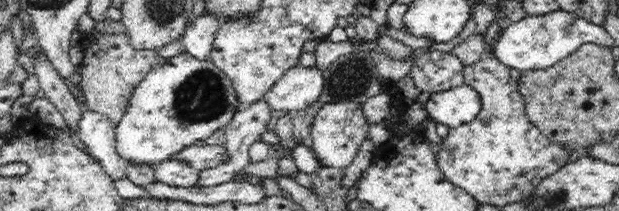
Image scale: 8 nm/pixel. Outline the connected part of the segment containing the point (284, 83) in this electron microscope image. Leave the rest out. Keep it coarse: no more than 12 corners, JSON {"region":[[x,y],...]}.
{"region":[[294,65],[264,97],[272,110],[298,111],[320,96],[317,65]]}

